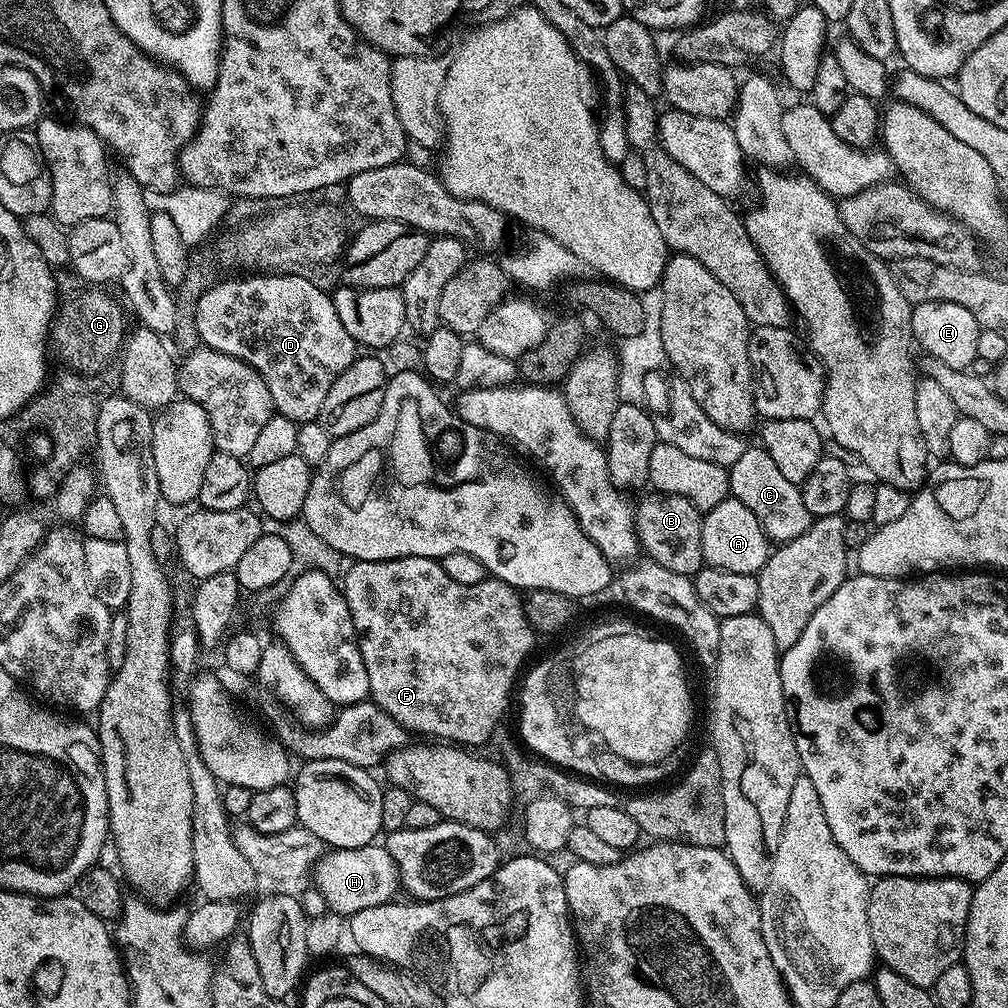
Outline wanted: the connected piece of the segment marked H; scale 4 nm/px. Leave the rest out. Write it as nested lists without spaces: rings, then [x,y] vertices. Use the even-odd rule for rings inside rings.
[[[373,842],[361,848],[328,850],[315,861],[316,888],[333,913],[349,918],[368,907],[389,903],[395,897],[392,895],[398,892],[400,882],[396,863],[394,858],[390,858],[387,847],[380,845],[379,848],[378,845],[379,843]]]

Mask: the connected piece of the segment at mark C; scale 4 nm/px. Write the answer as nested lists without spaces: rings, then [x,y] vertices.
[[[759,446],[745,447],[742,458],[734,462],[728,469],[728,490],[731,499],[742,502],[754,518],[762,526],[773,545],[779,546],[798,538],[798,534],[805,532],[811,525],[814,517],[806,510],[806,502],[802,502],[800,485],[788,481],[778,470],[770,454]]]

